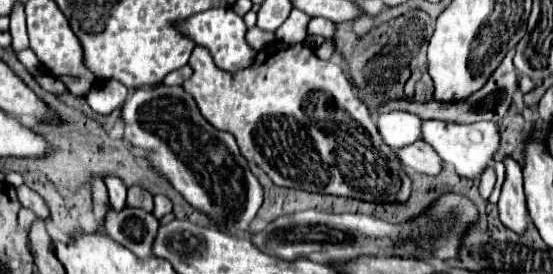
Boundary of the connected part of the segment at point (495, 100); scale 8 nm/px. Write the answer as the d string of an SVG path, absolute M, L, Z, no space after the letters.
M510 50L506 54L506 58L502 60L502 64L498 66L498 70L490 76L490 80L486 82L486 86L478 92L474 92L470 96L470 100L466 102L456 102L456 104L440 104L436 100L430 100L426 104L420 104L420 102L412 102L412 100L398 100L398 102L390 102L382 108L382 112L388 112L388 110L394 110L394 108L402 108L402 110L408 110L408 112L414 112L418 114L422 120L444 120L444 122L456 122L456 124L470 124L470 122L480 122L480 120L494 120L494 122L500 122L504 118L504 114L508 112L510 104L512 104L512 96L514 92L518 90L518 72L512 64L512 58L514 58L514 50Z

